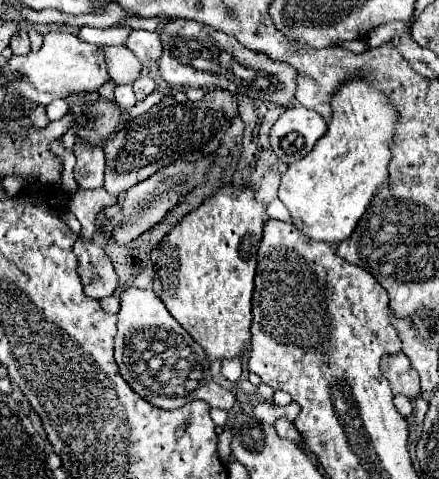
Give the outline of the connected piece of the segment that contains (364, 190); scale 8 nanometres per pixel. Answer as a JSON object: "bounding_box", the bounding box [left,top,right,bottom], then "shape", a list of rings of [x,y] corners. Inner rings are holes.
{"bounding_box":[279,74,397,244],"shape":[[[359,74],[333,96],[333,118],[327,134],[315,148],[291,164],[281,176],[279,200],[287,206],[293,224],[311,240],[337,244],[351,236],[359,218],[365,214],[373,194],[387,182],[389,172],[389,140],[397,122],[397,112],[387,96],[369,86]]]}

